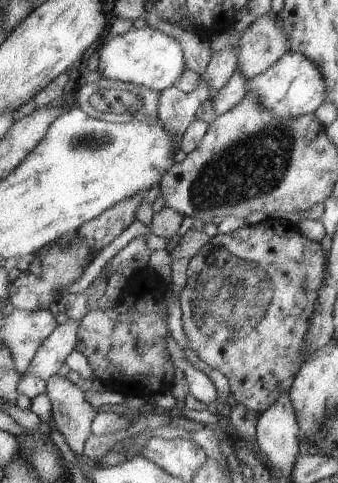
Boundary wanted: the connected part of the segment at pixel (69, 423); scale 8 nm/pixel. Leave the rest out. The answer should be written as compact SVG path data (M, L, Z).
M52 375L46 381L45 392L52 405L54 426L80 459L81 467L85 461L84 445L92 434L92 423L99 409L91 406L84 398L85 392L65 376Z

